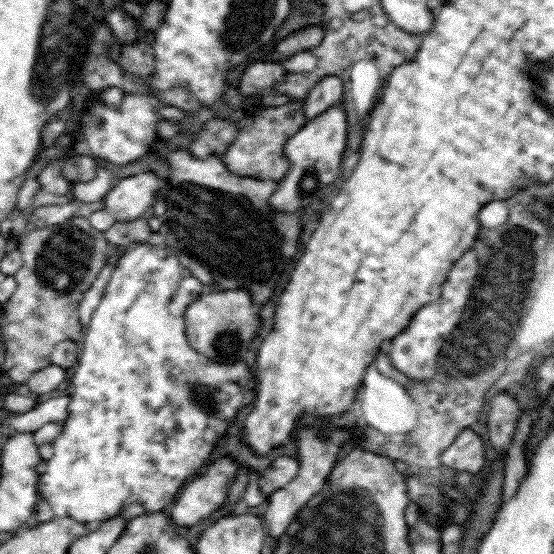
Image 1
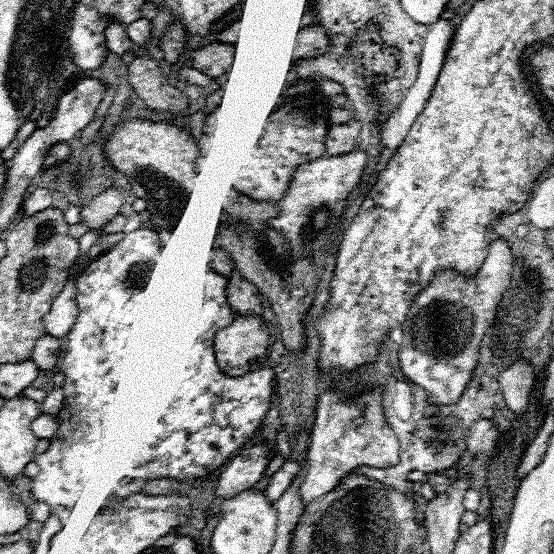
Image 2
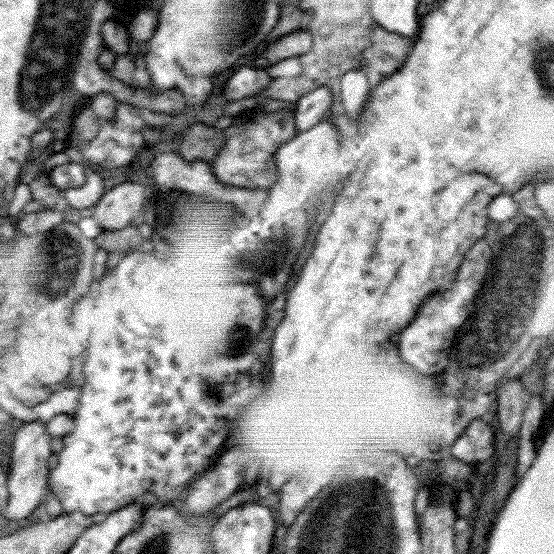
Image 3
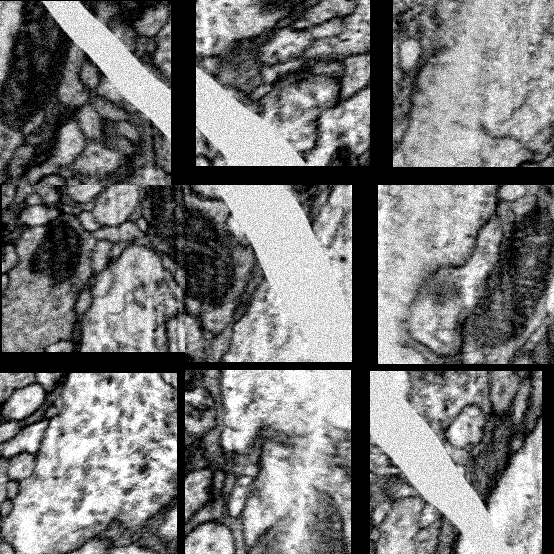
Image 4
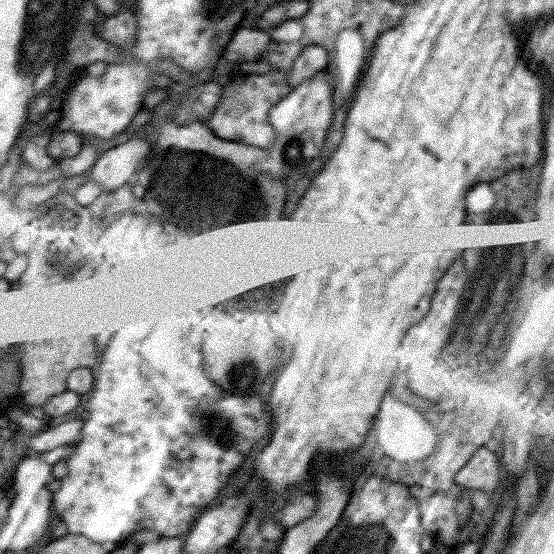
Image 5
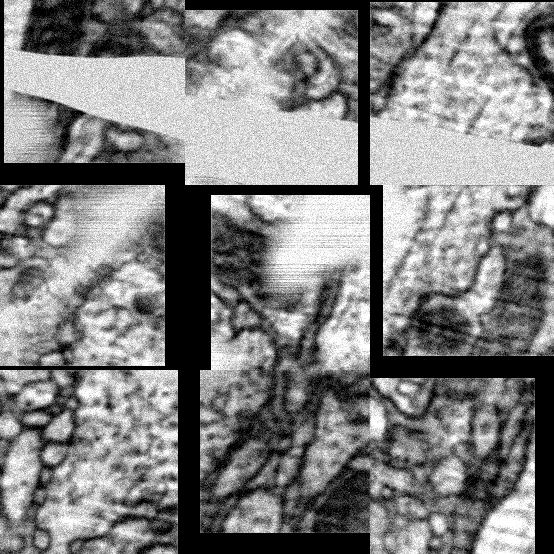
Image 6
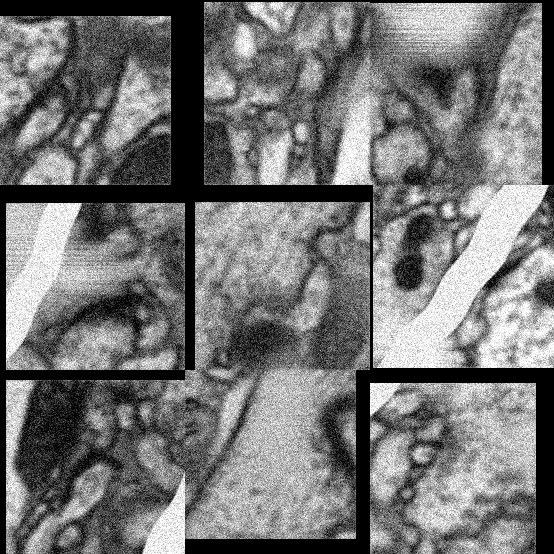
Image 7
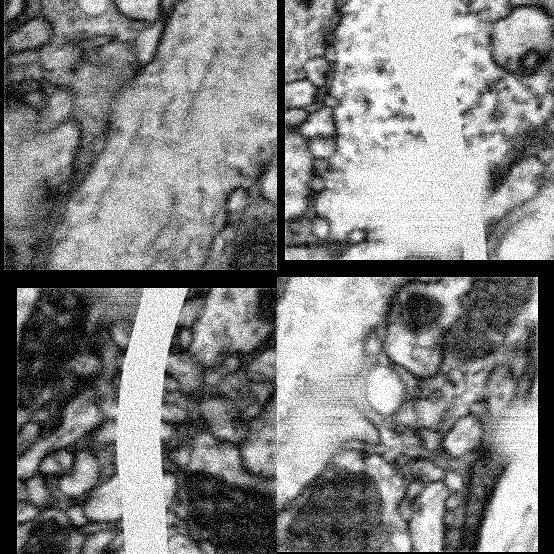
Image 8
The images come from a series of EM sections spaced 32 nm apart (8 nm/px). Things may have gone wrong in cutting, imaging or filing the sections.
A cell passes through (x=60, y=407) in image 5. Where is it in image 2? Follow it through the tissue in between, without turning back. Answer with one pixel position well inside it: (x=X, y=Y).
(x=8, y=380)

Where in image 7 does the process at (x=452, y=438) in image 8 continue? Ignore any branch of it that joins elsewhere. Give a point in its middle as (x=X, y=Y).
(x=312, y=76)

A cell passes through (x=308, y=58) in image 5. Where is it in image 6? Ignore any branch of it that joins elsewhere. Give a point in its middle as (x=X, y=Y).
(x=319, y=86)

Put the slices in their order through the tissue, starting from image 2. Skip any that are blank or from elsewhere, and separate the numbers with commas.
2, 7, 6, 8, 4, 3, 1, 5

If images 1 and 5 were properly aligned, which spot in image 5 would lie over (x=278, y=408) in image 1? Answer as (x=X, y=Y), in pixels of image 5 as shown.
(x=294, y=442)

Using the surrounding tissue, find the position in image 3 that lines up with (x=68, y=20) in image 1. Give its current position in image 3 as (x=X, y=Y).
(x=58, y=27)

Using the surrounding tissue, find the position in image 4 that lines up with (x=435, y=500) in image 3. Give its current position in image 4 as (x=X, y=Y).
(x=394, y=515)

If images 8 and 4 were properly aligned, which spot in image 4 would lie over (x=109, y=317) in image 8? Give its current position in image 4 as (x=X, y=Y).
(x=113, y=25)

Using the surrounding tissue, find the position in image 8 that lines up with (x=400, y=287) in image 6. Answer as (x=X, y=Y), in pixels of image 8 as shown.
(x=133, y=262)

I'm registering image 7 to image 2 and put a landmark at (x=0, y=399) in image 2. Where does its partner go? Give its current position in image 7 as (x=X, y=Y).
(x=381, y=426)

